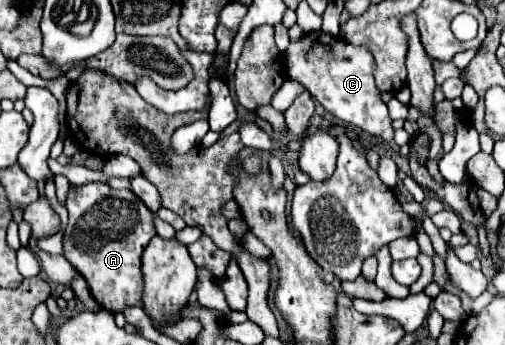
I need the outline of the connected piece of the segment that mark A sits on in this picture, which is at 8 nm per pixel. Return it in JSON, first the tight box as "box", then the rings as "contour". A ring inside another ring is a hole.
{"box":[63,183,155,313],"contour":[[[89,183],[81,185],[67,195],[67,211],[69,211],[69,225],[63,233],[63,249],[65,259],[85,277],[87,287],[95,301],[109,311],[119,313],[123,307],[137,305],[143,307],[143,273],[141,273],[141,253],[147,243],[155,237],[153,227],[153,213],[133,195],[133,191],[117,191],[111,189],[107,183]]]}

